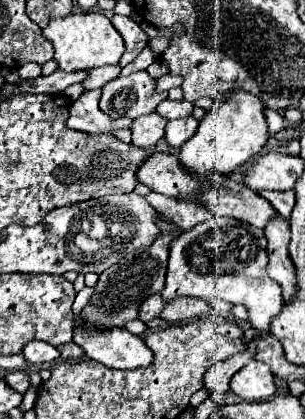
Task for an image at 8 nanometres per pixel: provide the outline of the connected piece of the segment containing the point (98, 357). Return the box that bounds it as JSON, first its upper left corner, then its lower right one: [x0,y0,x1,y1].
[73,286,155,370]

